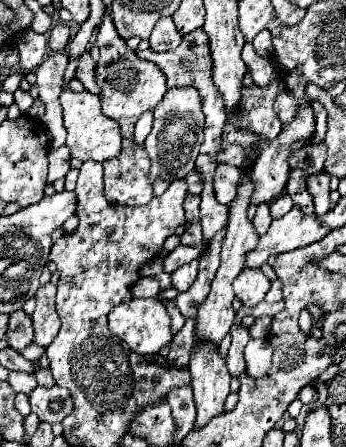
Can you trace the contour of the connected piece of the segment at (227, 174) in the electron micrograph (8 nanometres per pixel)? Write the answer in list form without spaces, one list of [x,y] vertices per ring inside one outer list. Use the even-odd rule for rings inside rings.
[[[218,165],[214,173],[214,193],[218,203],[228,205],[232,201],[232,197],[236,195],[236,185],[240,183],[240,177],[242,177],[242,171],[238,167]]]

